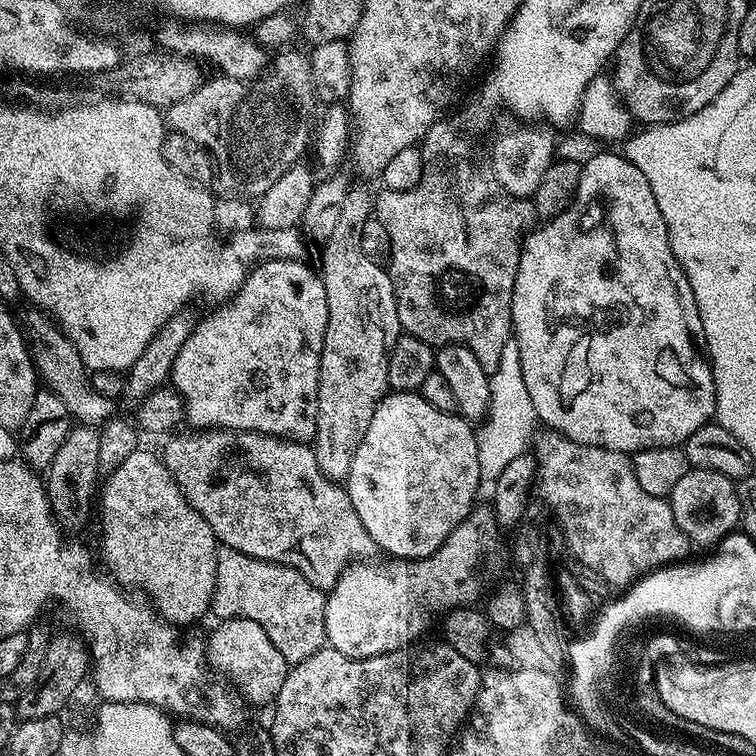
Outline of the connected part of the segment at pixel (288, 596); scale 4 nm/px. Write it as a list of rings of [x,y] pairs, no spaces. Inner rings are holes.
[[[221,547],[216,554],[216,585],[212,594],[211,615],[220,620],[246,618],[250,622],[258,622],[266,630],[266,638],[274,642],[278,654],[288,660],[289,665],[310,658],[322,647],[325,647],[328,635],[324,625],[325,589],[314,586],[298,574],[289,564],[275,564],[258,558],[250,558],[233,548]]]

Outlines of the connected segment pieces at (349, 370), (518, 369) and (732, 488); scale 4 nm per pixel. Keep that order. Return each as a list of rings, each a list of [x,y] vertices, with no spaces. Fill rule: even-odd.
[[[349,187],[346,202],[342,202],[338,226],[334,226],[334,234],[330,234],[330,238],[322,244],[324,248],[322,279],[326,290],[328,325],[320,355],[320,385],[314,447],[322,474],[337,482],[347,481],[350,462],[354,462],[354,450],[358,442],[362,442],[362,434],[366,434],[366,426],[370,426],[370,418],[374,418],[374,410],[390,391],[387,378],[388,360],[396,340],[402,333],[398,322],[392,277],[388,275],[387,267],[379,260],[372,260],[364,249],[364,224],[373,219],[373,216],[373,193],[368,193],[364,188]]]
[[[515,338],[506,342],[502,350],[502,358],[498,361],[498,370],[494,370],[489,375],[488,384],[488,410],[479,425],[481,428],[478,428],[476,432],[476,445],[481,481],[493,482],[499,478],[502,470],[505,470],[514,458],[529,451],[538,432],[534,402],[530,402],[526,382],[522,382],[522,358]]]
[[[689,467],[686,474],[674,486],[667,496],[672,507],[674,522],[686,534],[693,545],[708,548],[719,545],[729,533],[735,533],[740,523],[740,499],[736,489],[737,481],[726,478],[726,474],[714,474],[714,470],[702,470]]]

